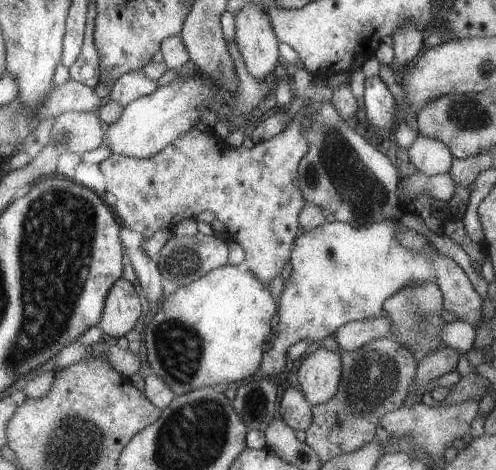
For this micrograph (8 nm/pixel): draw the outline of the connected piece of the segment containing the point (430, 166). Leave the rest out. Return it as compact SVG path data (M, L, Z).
M418 135L407 151L408 158L419 172L427 176L449 172L454 157L441 141Z

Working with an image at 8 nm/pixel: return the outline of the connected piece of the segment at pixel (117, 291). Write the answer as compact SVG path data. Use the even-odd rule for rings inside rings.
M119 277L108 290L100 319L99 328L107 334L118 338L124 336L135 324L141 314L139 296L131 283Z

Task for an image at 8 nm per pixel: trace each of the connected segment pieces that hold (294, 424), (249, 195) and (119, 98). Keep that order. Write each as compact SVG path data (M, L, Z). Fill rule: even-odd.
M287 387L278 404L282 421L294 431L305 430L312 421L311 405L299 389Z
M292 116L289 126L285 127L281 132L279 132L279 134L276 134L267 140L254 143L254 145L249 149L240 147L230 148L223 139L217 137L215 134L213 134L213 136L205 136L205 134L199 132L195 127L191 127L185 134L180 135L173 142L166 144L161 150L159 150L159 152L152 154L149 158L145 157L139 159L137 157L121 156L111 153L107 158L105 158L105 160L102 160L98 164L98 167L106 180L106 190L115 196L116 203L112 205L111 211L115 214L121 225L134 230L137 234L141 234L144 239L151 236L151 234L156 230L173 228L173 226L175 226L180 220L188 219L191 221L192 218L196 217L201 211L211 211L215 215L214 218L219 220L219 222L221 222L225 227L229 240L235 241L243 248L244 267L249 269L264 285L268 286L269 281L278 277L277 275L280 274L283 265L290 260L290 252L292 242L295 238L295 230L297 230L297 226L299 226L298 214L305 203L298 185L297 165L299 159L305 154L307 149L308 142L305 140L304 132L300 127L299 116Z
M142 71L122 74L111 87L109 101L115 101L121 108L155 90L160 81L145 78Z

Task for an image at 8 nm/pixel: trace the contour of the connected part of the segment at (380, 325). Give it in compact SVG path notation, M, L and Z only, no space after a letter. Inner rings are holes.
M372 317L362 321L349 321L336 328L330 335L341 351L350 353L359 346L379 337L391 337L392 327L387 317Z

